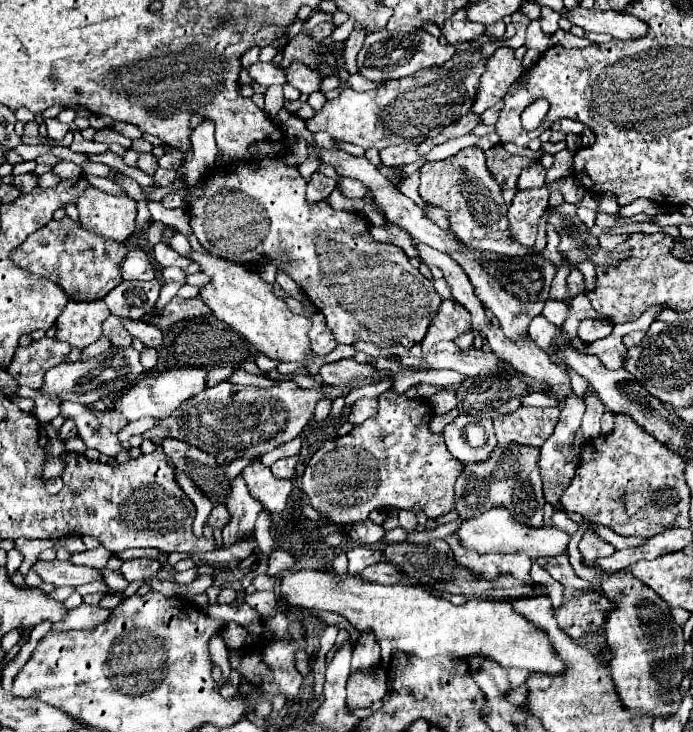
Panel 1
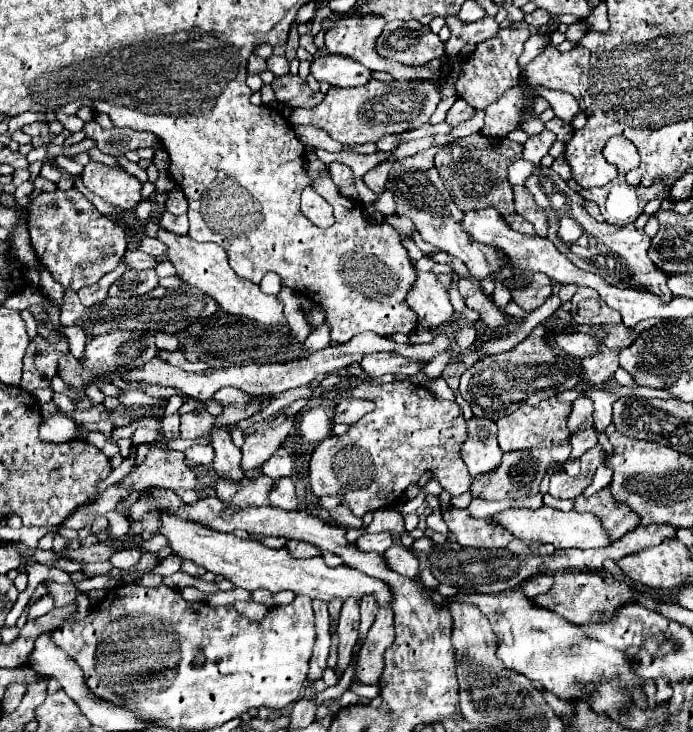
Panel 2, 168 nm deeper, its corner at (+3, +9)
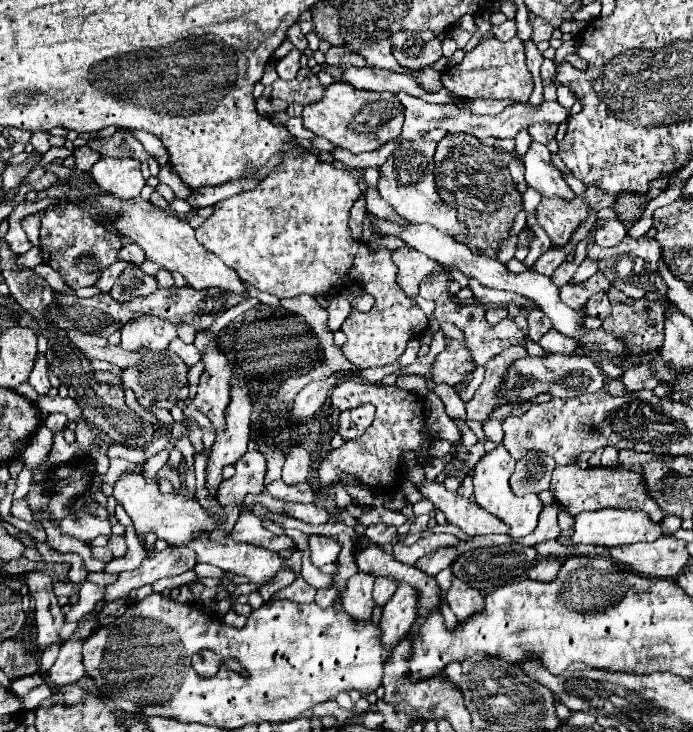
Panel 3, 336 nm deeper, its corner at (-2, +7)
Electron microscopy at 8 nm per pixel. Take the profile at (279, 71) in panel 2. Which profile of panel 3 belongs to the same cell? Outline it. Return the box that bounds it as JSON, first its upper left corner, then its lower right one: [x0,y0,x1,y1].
[276,48,300,80]

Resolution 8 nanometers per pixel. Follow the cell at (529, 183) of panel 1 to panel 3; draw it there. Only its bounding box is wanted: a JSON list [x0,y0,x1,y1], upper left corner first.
[528,124,558,144]

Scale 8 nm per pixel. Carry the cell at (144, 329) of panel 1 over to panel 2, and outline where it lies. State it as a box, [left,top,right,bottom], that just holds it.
[155,332,179,352]

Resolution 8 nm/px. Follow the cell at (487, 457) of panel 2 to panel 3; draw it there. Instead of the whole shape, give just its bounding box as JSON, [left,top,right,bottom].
[474,444,542,538]

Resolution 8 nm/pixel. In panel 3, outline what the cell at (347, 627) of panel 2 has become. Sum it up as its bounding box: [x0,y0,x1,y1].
[342,572,374,622]

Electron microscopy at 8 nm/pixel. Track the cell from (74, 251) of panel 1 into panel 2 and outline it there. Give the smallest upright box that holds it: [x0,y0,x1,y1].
[27,188,127,290]

